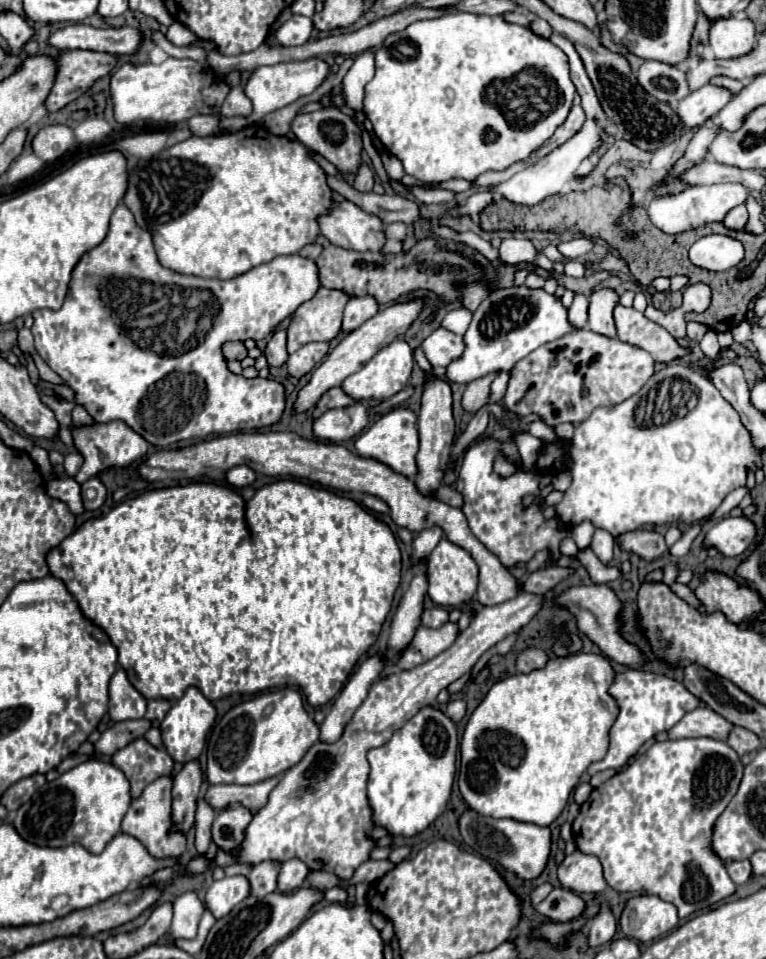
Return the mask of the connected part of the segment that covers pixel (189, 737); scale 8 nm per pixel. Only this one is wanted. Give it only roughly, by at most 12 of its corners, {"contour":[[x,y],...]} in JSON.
{"contour":[[195,686],[161,722],[171,758],[187,762],[205,746],[217,710]]}

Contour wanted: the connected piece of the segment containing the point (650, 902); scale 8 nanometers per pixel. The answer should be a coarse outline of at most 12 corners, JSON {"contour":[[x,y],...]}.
{"contour":[[651,894],[629,898],[621,930],[639,942],[667,934],[677,908]]}

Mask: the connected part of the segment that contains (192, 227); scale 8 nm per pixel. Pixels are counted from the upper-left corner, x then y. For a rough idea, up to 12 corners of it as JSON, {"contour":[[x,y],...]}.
{"contour":[[191,136],[129,172],[159,262],[229,280],[313,244],[287,136]]}

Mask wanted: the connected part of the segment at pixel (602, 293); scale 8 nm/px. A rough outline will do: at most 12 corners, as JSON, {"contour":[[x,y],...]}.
{"contour":[[613,288],[591,294],[589,330],[615,336]]}

